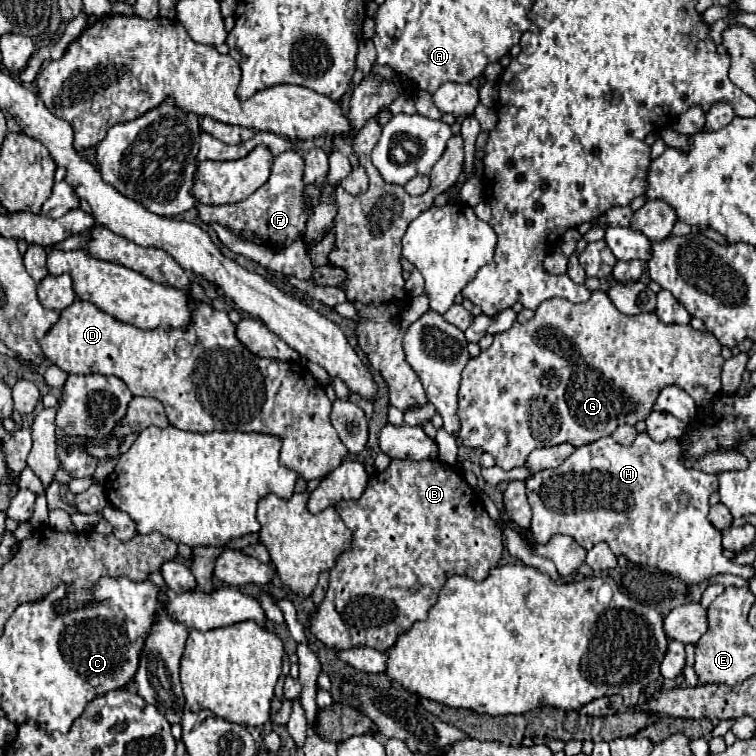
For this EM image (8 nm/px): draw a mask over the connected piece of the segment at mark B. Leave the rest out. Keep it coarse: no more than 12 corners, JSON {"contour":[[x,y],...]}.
{"contour":[[394,459],[360,499],[308,617],[382,653],[502,531],[460,473]]}

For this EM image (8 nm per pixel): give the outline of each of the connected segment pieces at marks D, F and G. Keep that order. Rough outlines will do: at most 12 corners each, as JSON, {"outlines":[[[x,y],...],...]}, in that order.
{"outlines":[[[76,299],[40,341],[116,375],[182,431],[282,439],[322,479],[346,457],[294,361],[252,357],[228,313],[142,331]],[[286,151],[248,199],[198,205],[206,225],[284,249],[306,235],[304,159]],[[548,299],[462,371],[498,467],[720,389],[710,331]]]}

